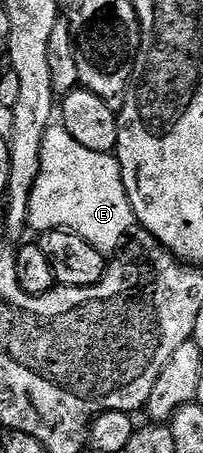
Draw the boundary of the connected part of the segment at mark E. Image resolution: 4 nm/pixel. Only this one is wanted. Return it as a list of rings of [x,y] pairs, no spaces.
[[[61,126],[48,128],[41,146],[41,170],[29,198],[27,223],[39,234],[56,230],[71,232],[85,238],[89,246],[101,253],[118,253],[128,239],[127,231],[137,224],[129,194],[125,194],[118,159],[110,152],[81,146]]]

